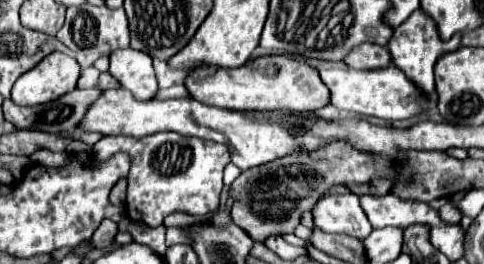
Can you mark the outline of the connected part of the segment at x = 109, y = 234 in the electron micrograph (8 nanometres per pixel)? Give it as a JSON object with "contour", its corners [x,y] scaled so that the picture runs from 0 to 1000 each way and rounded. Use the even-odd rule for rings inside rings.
{"contour":[[[215,833],[202,871],[190,886],[190,902],[182,909],[194,939],[215,939],[223,924],[236,917],[236,894],[244,886],[244,848],[240,841],[227,841],[227,833]]]}

